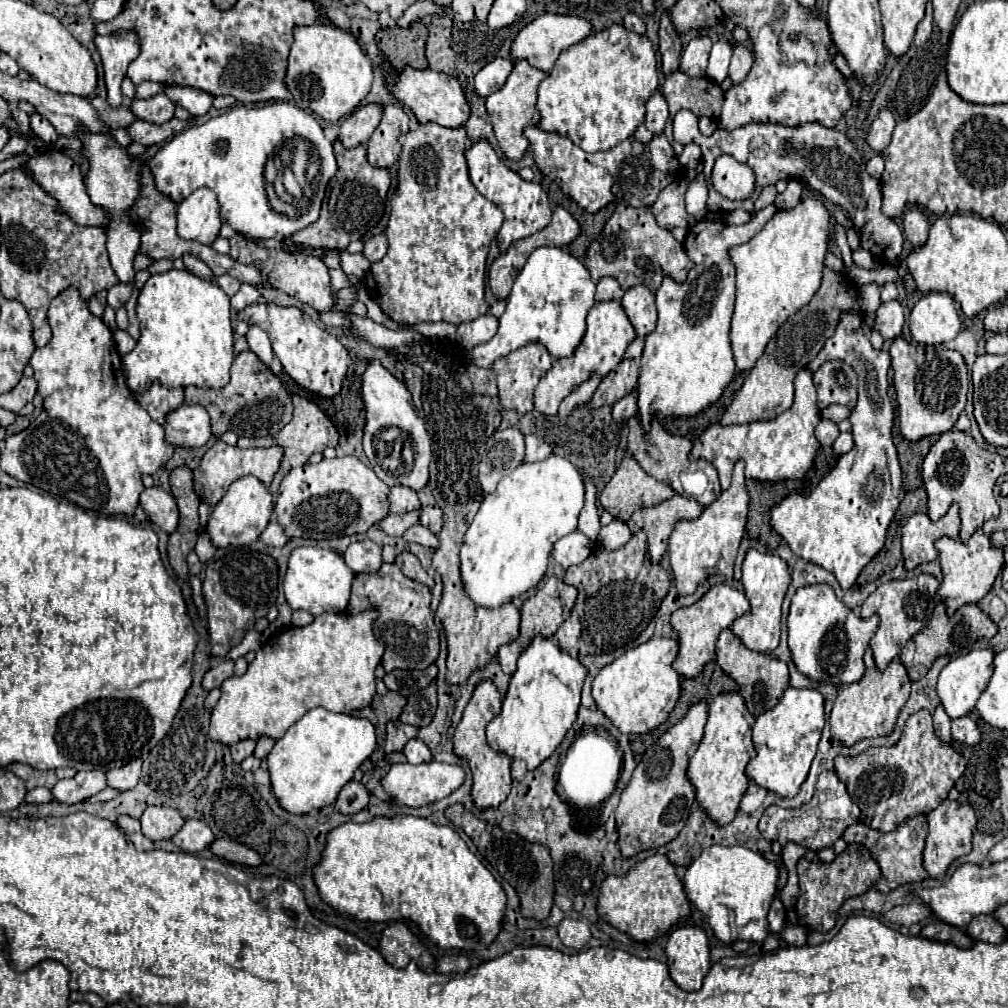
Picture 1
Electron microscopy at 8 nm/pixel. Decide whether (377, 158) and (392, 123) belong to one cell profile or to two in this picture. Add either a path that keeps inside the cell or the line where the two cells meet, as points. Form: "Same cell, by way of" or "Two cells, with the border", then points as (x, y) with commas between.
Same cell, by way of (380, 148)

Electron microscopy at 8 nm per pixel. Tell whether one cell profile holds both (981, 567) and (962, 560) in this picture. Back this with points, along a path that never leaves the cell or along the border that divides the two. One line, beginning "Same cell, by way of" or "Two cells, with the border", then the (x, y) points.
Same cell, by way of (971, 567)

